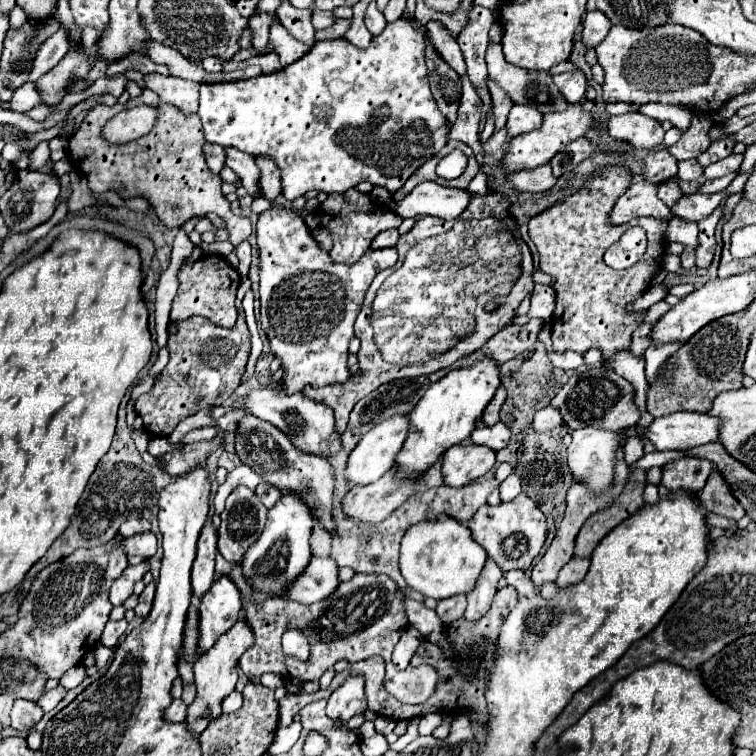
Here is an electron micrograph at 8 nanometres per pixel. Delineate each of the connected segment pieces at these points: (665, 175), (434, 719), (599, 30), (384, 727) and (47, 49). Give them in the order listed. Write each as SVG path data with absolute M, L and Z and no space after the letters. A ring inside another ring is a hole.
M658 150L652 152L646 160L644 160L644 170L646 170L646 178L652 182L664 182L670 178L676 178L676 164L678 160L668 152L668 150Z
M438 712L427 714L420 718L418 731L421 736L431 735L442 722L442 715Z
M592 10L584 16L584 22L582 22L582 42L586 44L586 48L596 48L606 38L610 28L612 28L612 22L606 18L606 14Z
M377 716L374 720L374 726L378 734L387 736L392 733L396 727L396 721L384 716Z
M60 28L52 38L48 38L40 46L40 50L34 58L32 70L30 70L30 80L36 82L42 74L46 74L50 68L54 68L64 58L68 48L70 48L70 34L66 28Z

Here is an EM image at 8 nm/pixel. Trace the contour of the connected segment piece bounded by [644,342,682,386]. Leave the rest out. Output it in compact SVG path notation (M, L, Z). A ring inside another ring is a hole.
M670 342L670 344L662 344L662 346L650 346L644 354L646 360L646 380L652 386L654 382L658 382L660 378L664 378L662 368L666 364L666 358L670 358L672 354L676 354L680 350L682 342Z

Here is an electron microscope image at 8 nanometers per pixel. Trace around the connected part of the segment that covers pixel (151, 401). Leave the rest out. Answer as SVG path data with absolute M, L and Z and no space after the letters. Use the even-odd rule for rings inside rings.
M244 278L236 295L239 314L234 328L218 328L202 316L194 316L182 322L170 322L170 362L164 368L162 376L154 382L152 390L136 400L136 412L142 416L146 432L154 436L170 436L178 422L210 404L222 404L240 386L240 378L250 356L250 332L242 307L244 294L248 290L250 278Z

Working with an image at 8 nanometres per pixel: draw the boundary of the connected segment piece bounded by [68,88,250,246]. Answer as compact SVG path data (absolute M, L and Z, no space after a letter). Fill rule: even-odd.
M144 88L142 93L136 98L130 98L125 104L116 103L114 106L96 106L92 108L86 118L82 120L80 128L76 134L70 136L68 140L68 152L70 152L70 158L72 162L84 172L86 180L88 180L88 186L90 190L94 192L106 192L110 188L118 190L120 186L126 188L126 192L122 192L122 198L130 198L130 196L144 196L156 210L156 214L160 216L160 220L166 224L166 226L182 226L190 216L198 214L206 214L206 212L216 212L224 222L226 222L226 228L228 228L228 240L238 246L242 240L246 240L250 236L250 220L248 218L238 218L232 214L230 210L230 202L222 196L222 180L218 174L214 174L208 164L206 164L206 158L204 158L204 152L202 152L202 146L204 146L206 138L202 134L202 122L198 118L198 114L182 114L182 110L178 110L176 106L170 106L170 104L162 104L158 102L158 94L154 94L152 90ZM142 104L154 104L160 108L160 116L156 121L156 126L152 128L152 132L148 132L146 136L138 138L138 140L132 140L132 142L126 142L126 144L110 144L104 136L102 136L102 128L104 124L116 116L118 112L122 110L128 110L134 106Z

